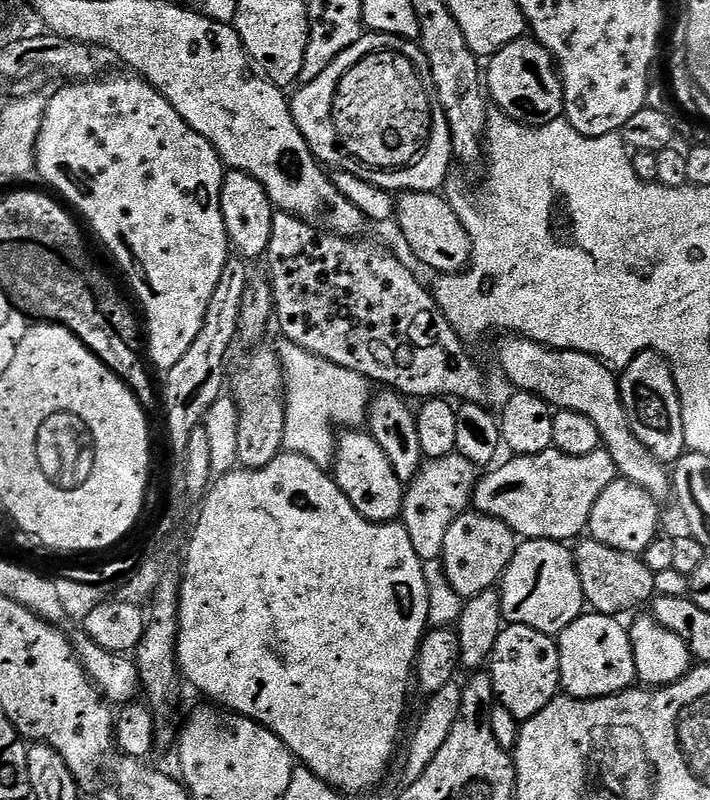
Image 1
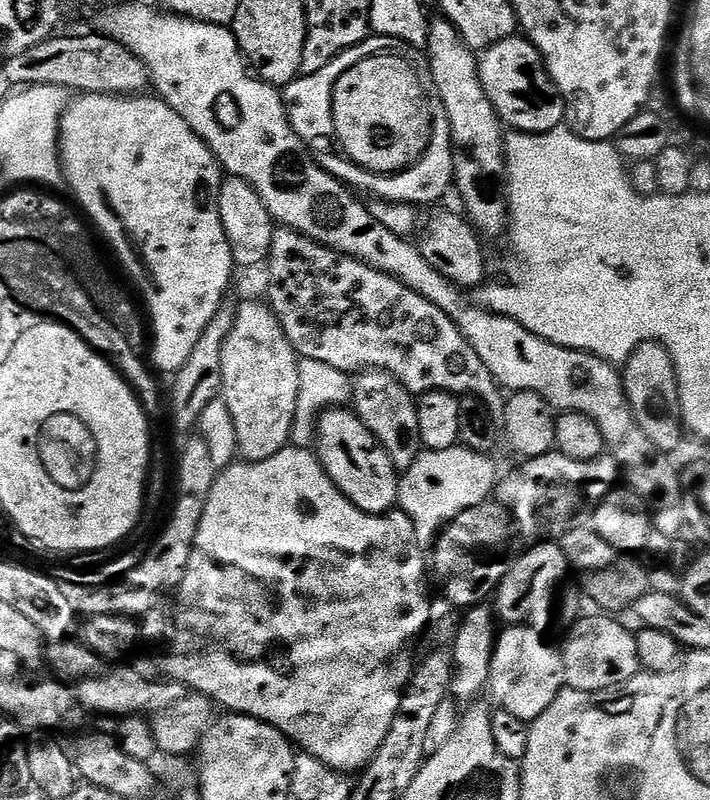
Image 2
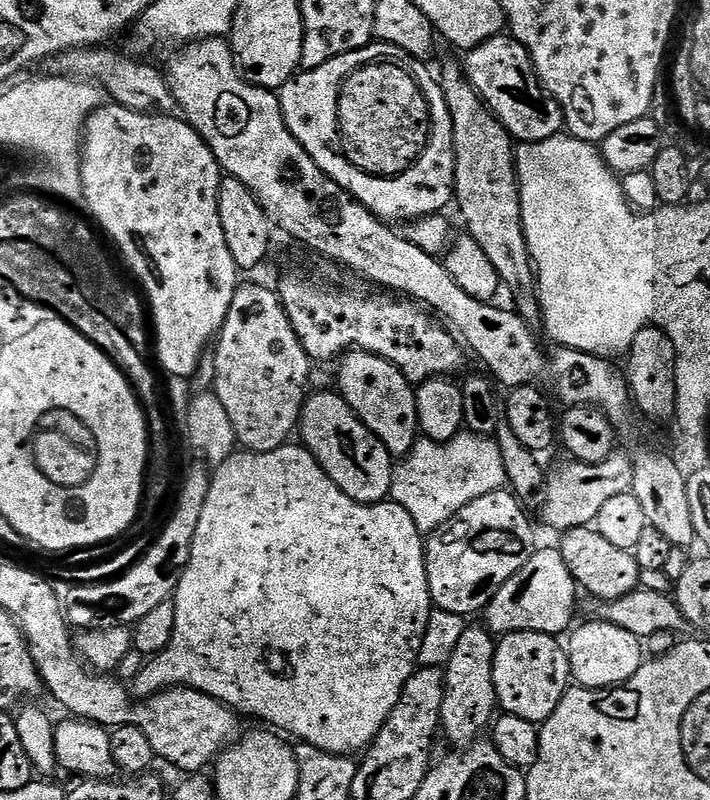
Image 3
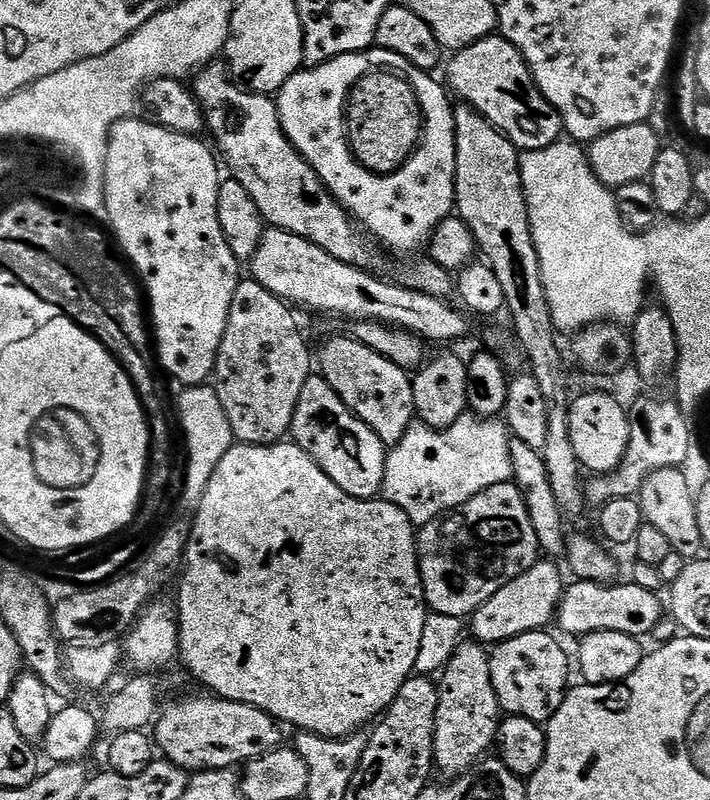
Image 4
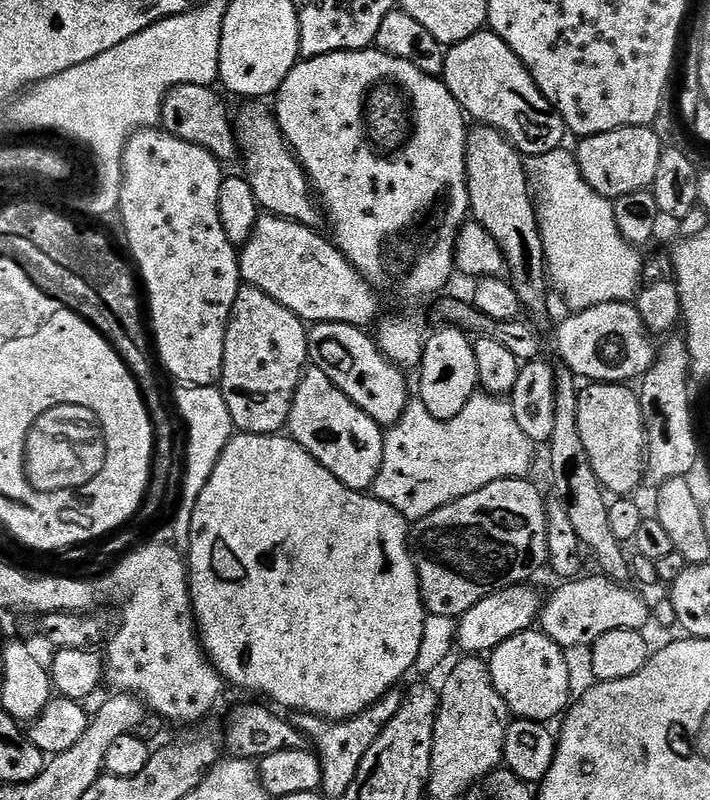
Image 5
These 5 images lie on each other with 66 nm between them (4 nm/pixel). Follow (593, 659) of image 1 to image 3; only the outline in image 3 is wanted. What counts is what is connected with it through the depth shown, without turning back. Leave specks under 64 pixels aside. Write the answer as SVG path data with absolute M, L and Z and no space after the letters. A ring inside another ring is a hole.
M593 618L589 624L577 623L566 640L566 651L572 680L581 688L618 688L634 674L638 674L646 659L646 648L641 637L614 626L608 620Z

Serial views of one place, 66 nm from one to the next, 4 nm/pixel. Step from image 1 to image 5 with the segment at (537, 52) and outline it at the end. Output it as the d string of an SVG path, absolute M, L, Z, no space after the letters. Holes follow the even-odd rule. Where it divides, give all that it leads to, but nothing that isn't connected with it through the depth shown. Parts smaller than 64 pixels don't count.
M481 30L462 42L451 45L444 54L444 85L464 110L465 117L476 119L480 126L497 128L508 139L509 144L525 158L555 152L566 137L563 120L556 115L548 99L541 94L524 64L512 53L510 48L491 30Z

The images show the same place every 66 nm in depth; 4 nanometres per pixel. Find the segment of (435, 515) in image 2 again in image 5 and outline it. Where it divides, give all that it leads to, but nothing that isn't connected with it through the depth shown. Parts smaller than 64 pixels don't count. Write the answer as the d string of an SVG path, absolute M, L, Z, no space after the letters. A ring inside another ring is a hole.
M477 394L466 402L466 406L462 406L462 414L449 420L436 420L418 398L412 398L387 429L380 469L370 492L386 506L402 514L405 520L415 522L434 514L434 510L442 510L442 506L458 498L466 498L466 494L474 494L474 490L482 490L482 486L490 486L490 482L527 477L528 467L532 464L532 451L533 442L522 434L507 399Z

